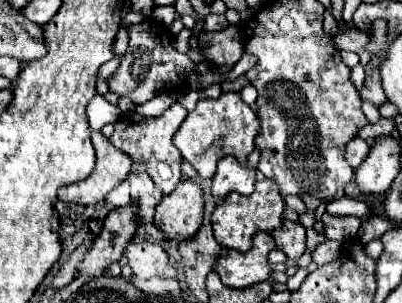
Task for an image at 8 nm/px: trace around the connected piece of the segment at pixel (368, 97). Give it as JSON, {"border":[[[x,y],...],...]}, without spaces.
{"border":[[[370,59],[370,63],[366,65],[366,79],[364,79],[364,87],[360,89],[360,97],[364,101],[370,101],[372,105],[380,107],[382,103],[386,103],[386,95],[380,87],[380,63],[382,59]]]}

